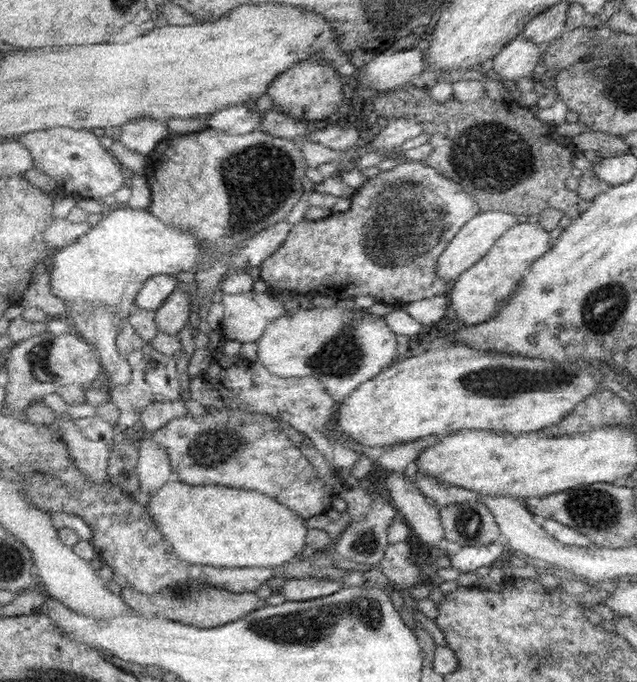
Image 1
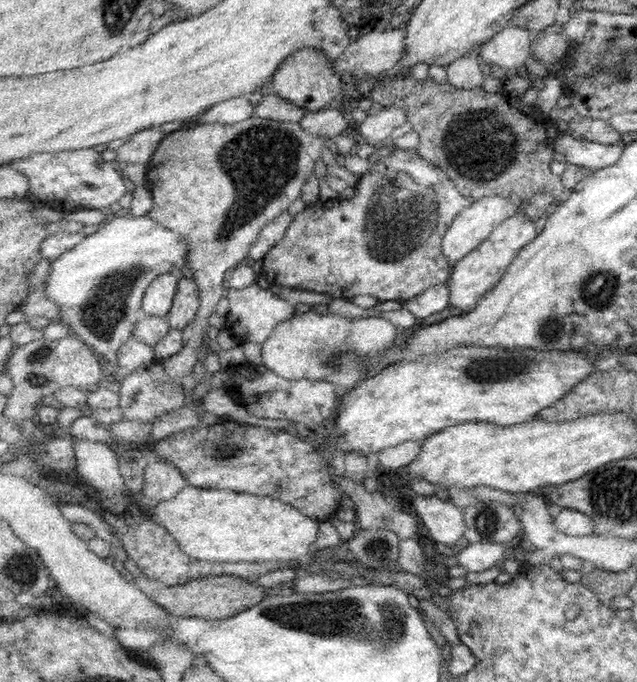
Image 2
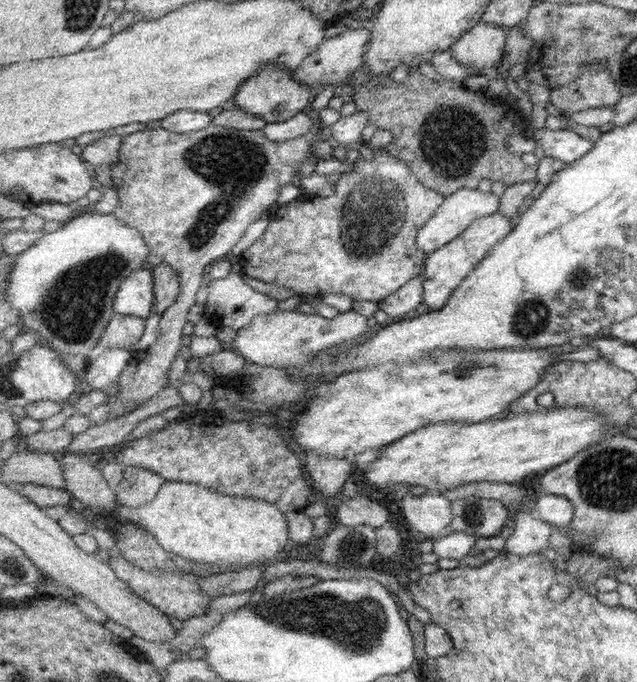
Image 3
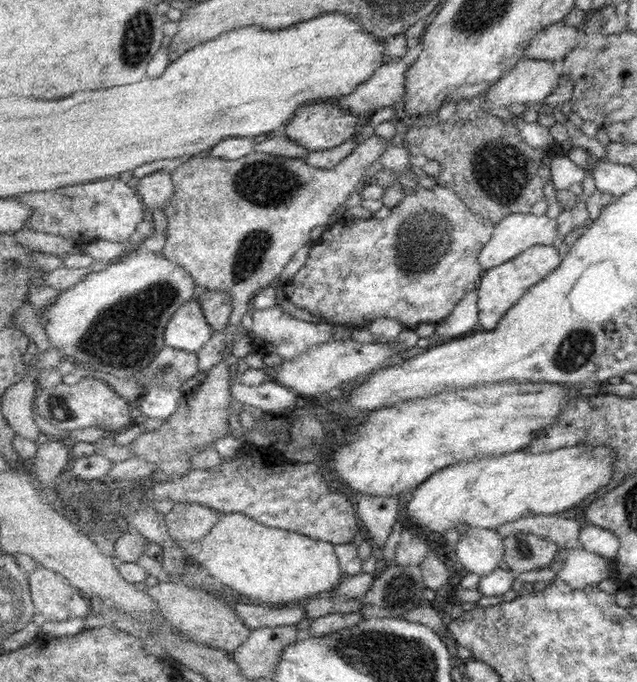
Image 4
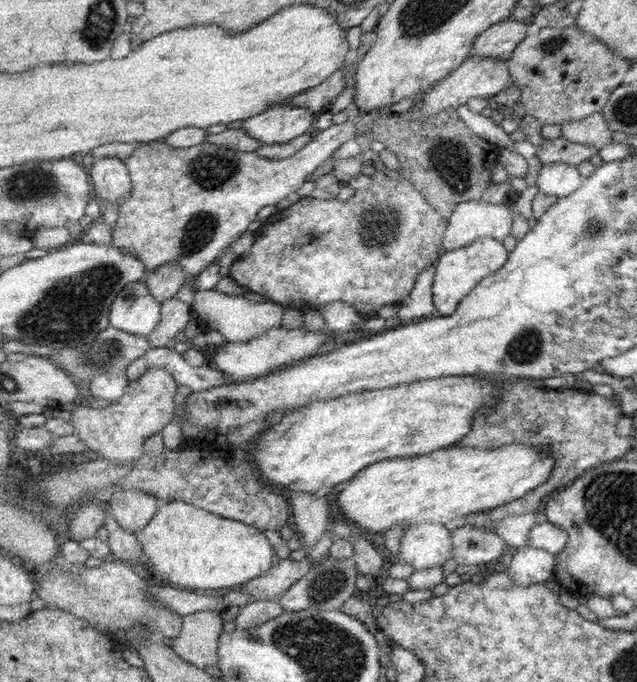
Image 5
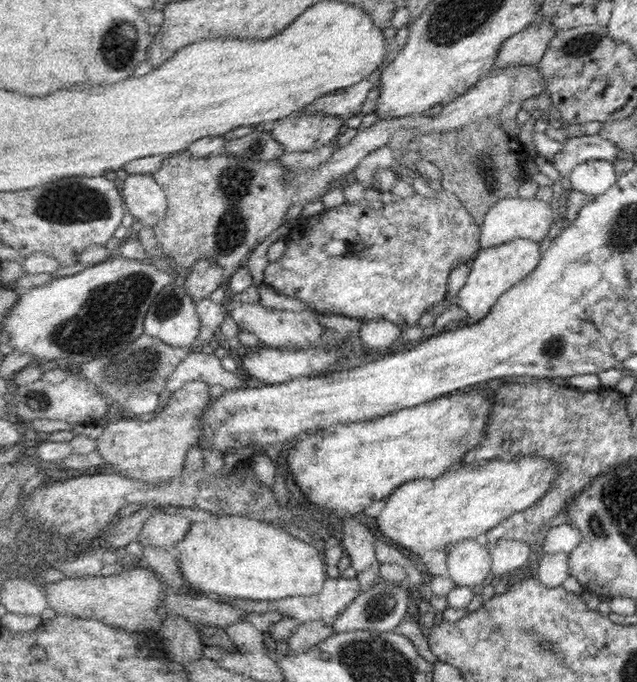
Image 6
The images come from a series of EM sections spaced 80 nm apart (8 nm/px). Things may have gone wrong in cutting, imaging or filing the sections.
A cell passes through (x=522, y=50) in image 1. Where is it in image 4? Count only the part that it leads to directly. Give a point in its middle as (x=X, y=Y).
(x=530, y=83)

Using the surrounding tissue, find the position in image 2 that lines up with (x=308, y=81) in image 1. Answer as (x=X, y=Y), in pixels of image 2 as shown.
(x=309, y=59)

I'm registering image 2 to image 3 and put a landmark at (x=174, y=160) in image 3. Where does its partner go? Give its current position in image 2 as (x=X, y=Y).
(x=205, y=159)

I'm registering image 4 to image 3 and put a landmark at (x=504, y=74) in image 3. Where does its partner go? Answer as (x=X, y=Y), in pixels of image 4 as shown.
(x=553, y=104)

